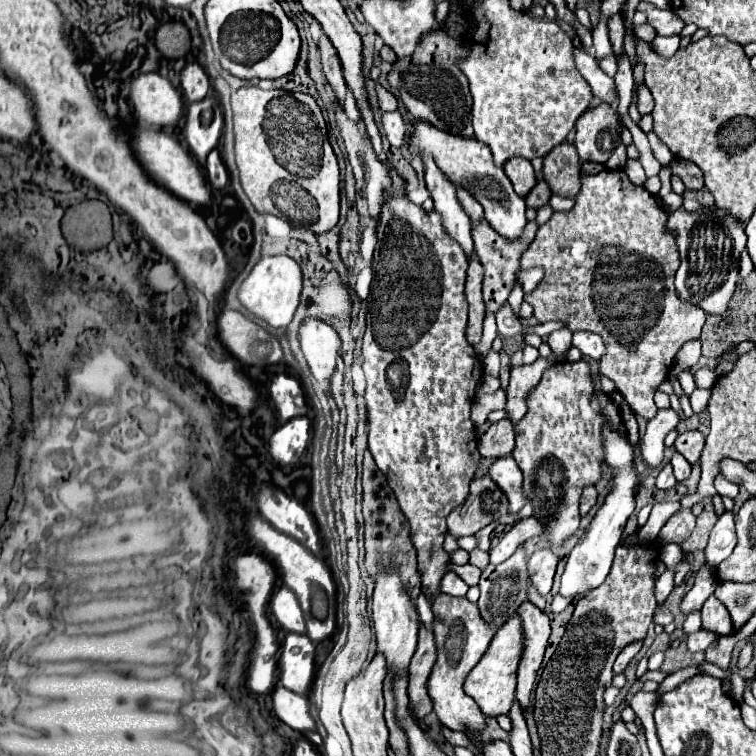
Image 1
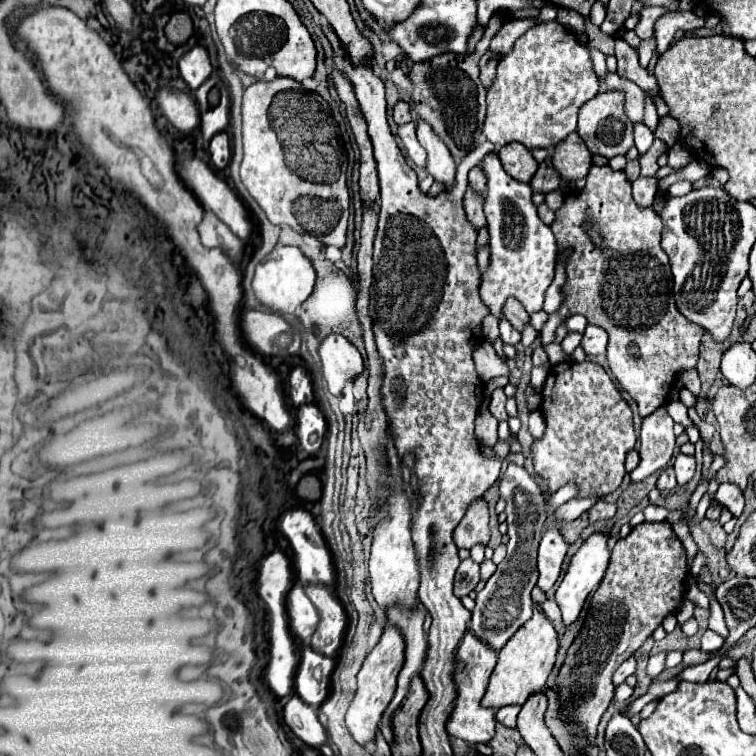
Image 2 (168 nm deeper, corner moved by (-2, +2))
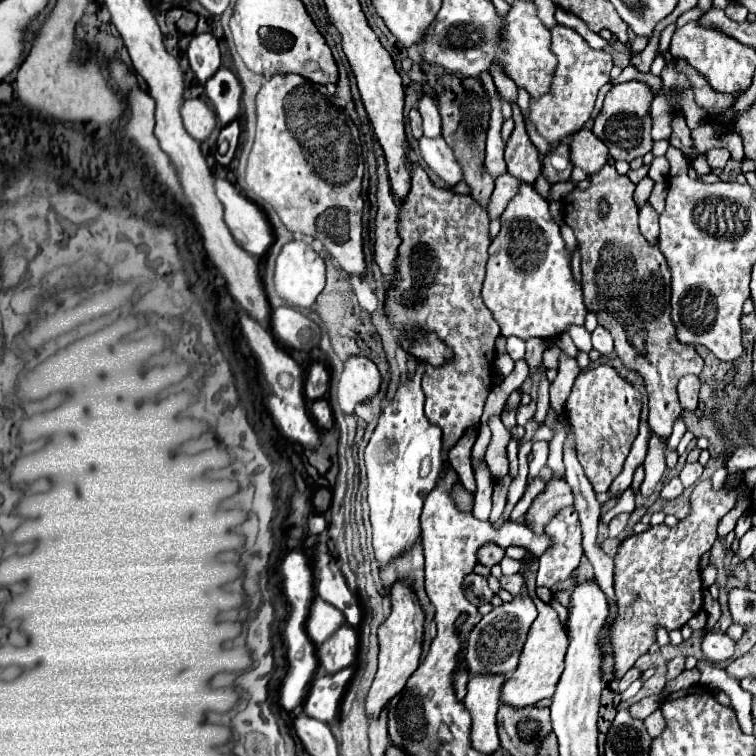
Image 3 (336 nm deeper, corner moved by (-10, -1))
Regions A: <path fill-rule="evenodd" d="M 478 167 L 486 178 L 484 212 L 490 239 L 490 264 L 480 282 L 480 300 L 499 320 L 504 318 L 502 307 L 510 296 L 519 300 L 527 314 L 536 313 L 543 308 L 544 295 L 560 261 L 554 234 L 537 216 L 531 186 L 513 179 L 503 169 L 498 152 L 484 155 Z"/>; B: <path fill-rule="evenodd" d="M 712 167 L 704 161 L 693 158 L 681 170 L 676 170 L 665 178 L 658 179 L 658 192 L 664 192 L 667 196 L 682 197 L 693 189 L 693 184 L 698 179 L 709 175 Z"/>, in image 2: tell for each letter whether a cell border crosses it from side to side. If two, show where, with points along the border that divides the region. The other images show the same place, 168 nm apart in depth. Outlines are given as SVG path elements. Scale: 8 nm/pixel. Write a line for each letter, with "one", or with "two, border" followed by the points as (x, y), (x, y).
A: one
B: two, border (691, 183), (682, 178), (675, 181), (667, 189), (666, 193)

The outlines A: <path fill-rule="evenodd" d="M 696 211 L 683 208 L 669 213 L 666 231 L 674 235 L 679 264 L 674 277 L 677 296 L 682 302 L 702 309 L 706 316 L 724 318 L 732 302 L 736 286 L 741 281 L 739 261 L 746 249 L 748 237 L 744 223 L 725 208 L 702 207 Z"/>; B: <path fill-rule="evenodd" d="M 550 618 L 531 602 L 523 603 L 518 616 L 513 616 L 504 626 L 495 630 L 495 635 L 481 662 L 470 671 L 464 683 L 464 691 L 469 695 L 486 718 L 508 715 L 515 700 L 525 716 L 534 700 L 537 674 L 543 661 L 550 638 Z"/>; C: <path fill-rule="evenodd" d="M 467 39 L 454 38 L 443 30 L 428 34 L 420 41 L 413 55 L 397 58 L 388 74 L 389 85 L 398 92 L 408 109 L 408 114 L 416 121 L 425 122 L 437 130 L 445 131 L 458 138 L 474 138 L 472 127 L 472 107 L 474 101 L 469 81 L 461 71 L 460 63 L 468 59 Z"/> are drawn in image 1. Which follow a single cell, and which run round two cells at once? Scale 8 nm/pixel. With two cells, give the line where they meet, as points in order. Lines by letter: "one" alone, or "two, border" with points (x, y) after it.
A: one
B: two, border (518, 615), (523, 627), (524, 649), (517, 668), (515, 699)
C: one

